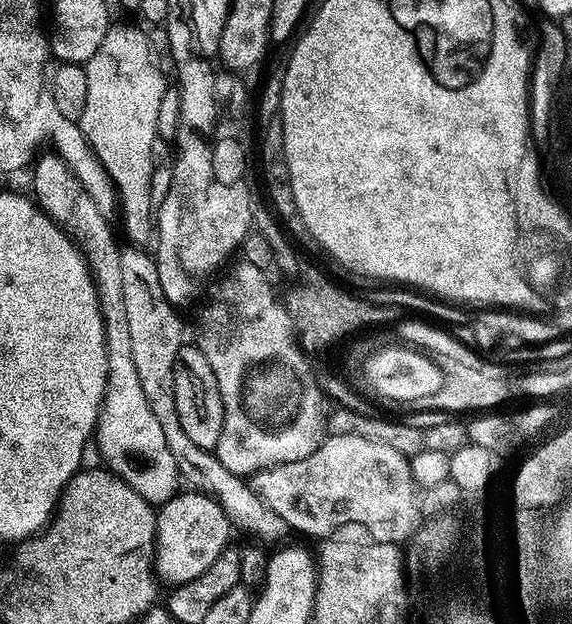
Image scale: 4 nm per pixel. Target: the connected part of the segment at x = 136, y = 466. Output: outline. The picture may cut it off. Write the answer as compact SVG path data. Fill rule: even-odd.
M57 154L39 155L33 161L34 192L37 207L57 224L73 241L86 260L98 292L98 309L106 332L106 389L102 394L102 408L98 411L96 444L103 456L105 467L123 480L151 506L167 504L180 491L180 477L176 458L164 442L164 430L144 398L136 362L132 362L132 346L128 334L128 314L124 314L124 286L120 279L120 244L114 241L111 221L99 210L96 202L80 186L74 172ZM179 484L179 485L178 485Z

